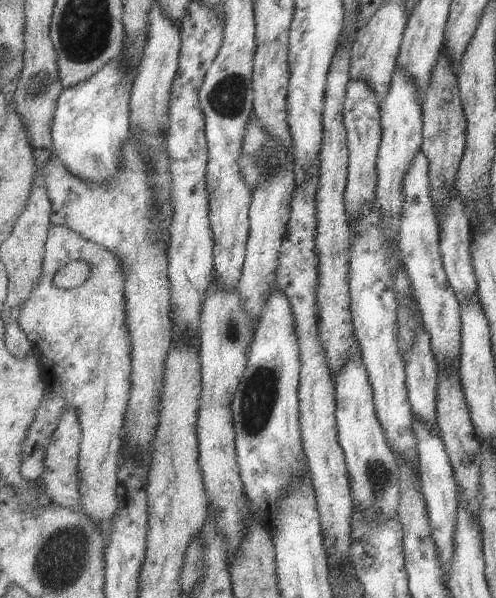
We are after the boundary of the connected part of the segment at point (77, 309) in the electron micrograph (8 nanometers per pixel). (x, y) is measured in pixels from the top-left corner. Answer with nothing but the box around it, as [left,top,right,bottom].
[21,225,133,548]

